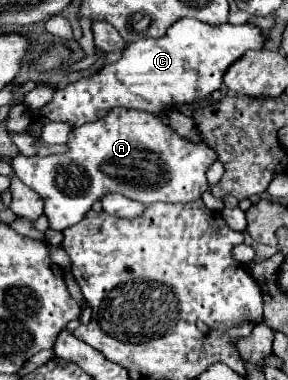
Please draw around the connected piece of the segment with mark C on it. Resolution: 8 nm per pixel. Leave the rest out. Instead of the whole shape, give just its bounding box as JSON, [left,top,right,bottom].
[31,19,267,127]

